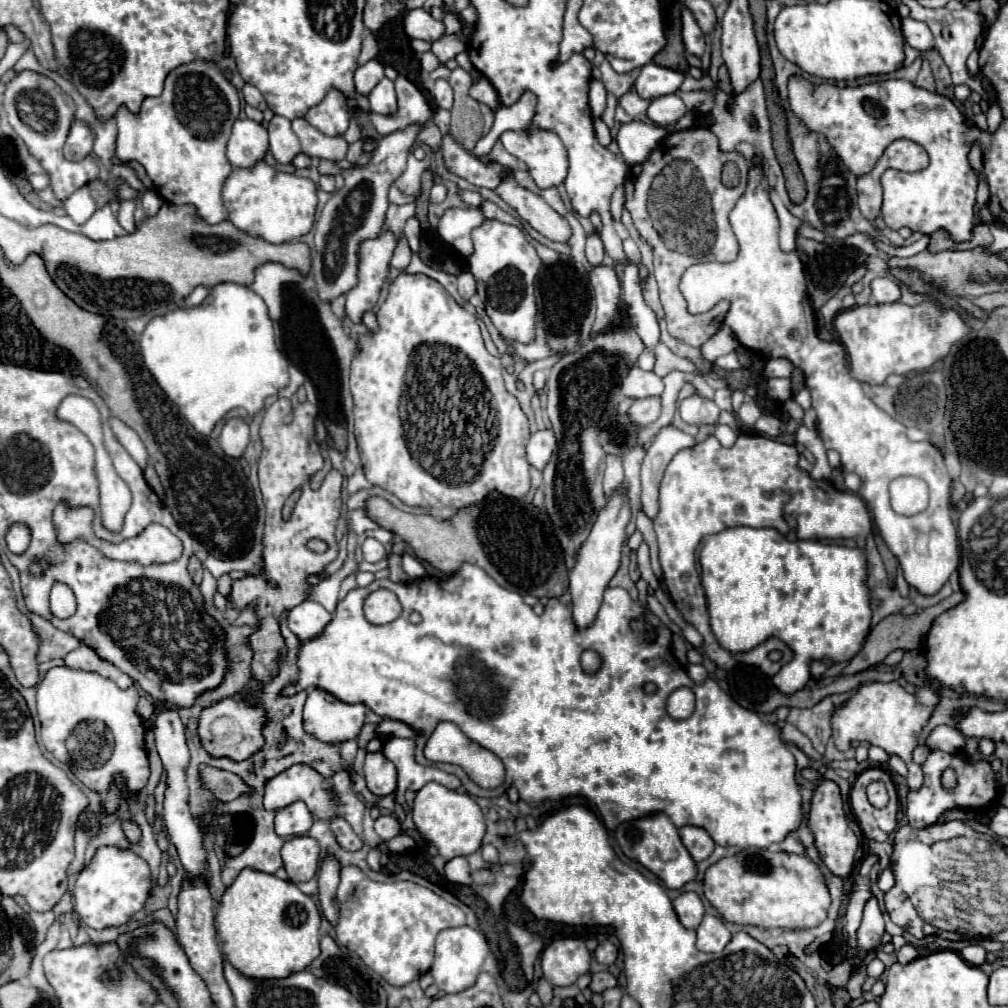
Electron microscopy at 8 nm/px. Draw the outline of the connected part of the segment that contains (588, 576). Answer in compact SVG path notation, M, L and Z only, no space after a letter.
M619 489L613 497L607 499L607 507L601 509L587 541L581 545L577 553L577 563L573 571L569 573L569 593L571 593L571 611L573 611L573 623L577 629L587 629L593 625L593 619L597 617L597 611L601 607L603 593L613 579L613 575L619 569L621 561L621 545L627 537L625 527L631 519L631 507L623 491Z

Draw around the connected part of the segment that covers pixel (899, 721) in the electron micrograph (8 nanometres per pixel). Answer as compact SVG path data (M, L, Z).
M897 681L865 683L845 703L845 707L837 709L831 717L835 747L839 751L847 751L851 747L851 741L859 741L859 743L867 741L871 745L877 745L885 749L889 755L897 755L905 761L908 769L906 780L909 789L914 791L920 789L924 781L923 772L920 765L911 761L911 751L917 747L917 737L921 729L925 727L937 699L939 695L929 687L923 687L915 695L911 695L911 693L905 693Z

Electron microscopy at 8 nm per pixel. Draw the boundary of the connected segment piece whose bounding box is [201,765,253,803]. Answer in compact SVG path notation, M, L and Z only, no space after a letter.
M201 765L201 777L203 777L203 787L213 791L217 801L233 801L241 795L253 793L253 787L249 787L239 775L229 773L229 771L221 771L221 769L213 769L207 765Z

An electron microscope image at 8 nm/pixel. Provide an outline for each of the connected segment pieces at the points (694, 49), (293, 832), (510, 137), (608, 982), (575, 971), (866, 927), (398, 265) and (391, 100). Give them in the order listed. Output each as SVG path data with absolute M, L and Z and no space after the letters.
M687 7L683 9L683 43L685 43L687 53L693 53L697 57L703 55L705 35L703 35L697 19L693 19L693 13Z
M291 803L289 807L283 807L275 815L275 831L281 837L299 837L305 835L313 825L313 815L309 815L309 809L305 803Z
M505 131L499 141L511 155L517 155L525 161L539 189L557 187L565 181L567 153L557 135L547 131L531 131L529 135Z
M609 971L595 973L595 975L593 975L593 981L591 981L591 985L589 985L589 989L595 991L595 993L601 993L603 989L609 989L609 987L617 987L617 979L615 979Z
M557 939L545 947L541 955L543 977L553 987L567 987L575 983L583 973L589 973L591 953L581 939Z
M871 895L871 899L865 903L865 909L863 909L863 921L861 921L861 927L857 931L857 935L859 935L859 947L855 951L861 953L861 955L865 951L873 951L881 943L883 931L885 931L883 915L881 915L877 897Z
M401 235L399 241L397 241L397 247L395 247L395 251L393 251L393 257L391 257L391 267L403 271L403 269L409 265L411 255L413 255L413 253L409 251L409 243L405 243L405 237Z
M381 79L367 97L369 97L369 103L371 103L371 111L373 113L391 115L391 113L397 111L395 87L393 87L393 81L389 81L389 79Z

